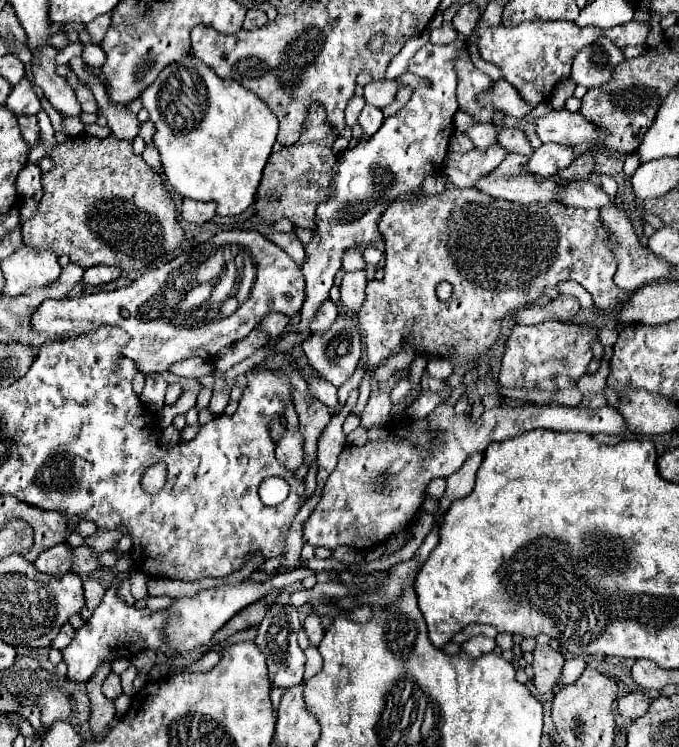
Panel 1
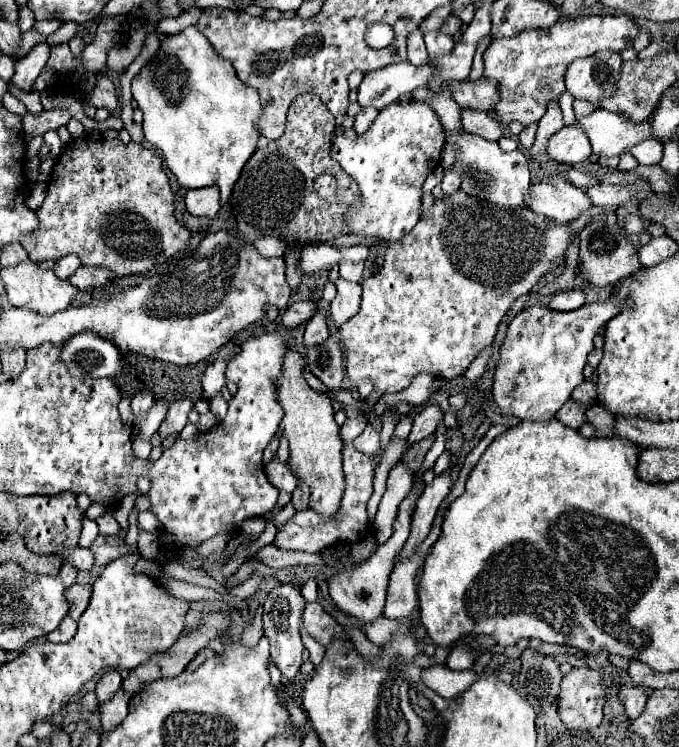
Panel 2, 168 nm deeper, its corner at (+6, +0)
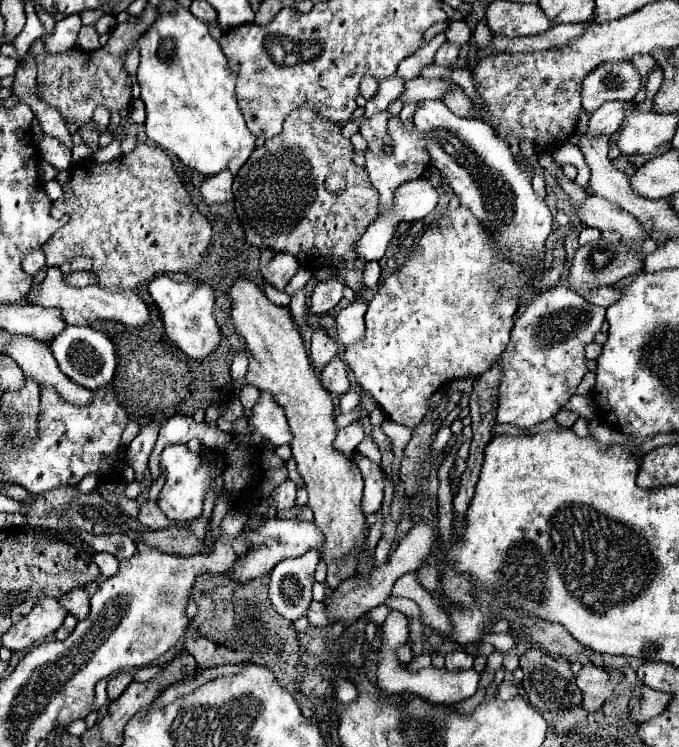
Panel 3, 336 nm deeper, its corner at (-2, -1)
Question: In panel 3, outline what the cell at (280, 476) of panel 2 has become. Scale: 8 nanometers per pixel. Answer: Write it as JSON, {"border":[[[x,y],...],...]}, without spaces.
{"border":[[[286,479],[272,491],[272,499],[276,503],[276,513],[292,509],[296,505],[296,483]]]}

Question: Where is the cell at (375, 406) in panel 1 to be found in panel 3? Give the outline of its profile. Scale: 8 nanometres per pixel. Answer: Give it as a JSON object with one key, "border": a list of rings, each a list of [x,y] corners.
{"border":[[[354,421],[348,427],[338,431],[338,435],[334,439],[334,447],[336,447],[336,451],[346,453],[346,457],[350,457],[362,439],[364,439],[364,427],[358,421]]]}

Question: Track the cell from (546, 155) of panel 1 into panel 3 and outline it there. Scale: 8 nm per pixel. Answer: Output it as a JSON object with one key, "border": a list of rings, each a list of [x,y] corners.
{"border":[[[608,101],[598,111],[592,113],[586,133],[592,135],[612,135],[620,129],[626,109],[636,107],[634,101]]]}

